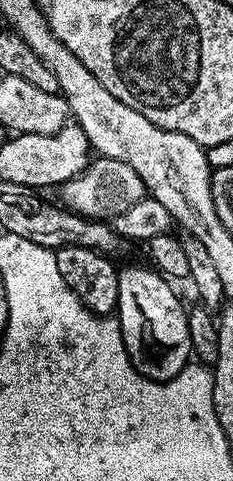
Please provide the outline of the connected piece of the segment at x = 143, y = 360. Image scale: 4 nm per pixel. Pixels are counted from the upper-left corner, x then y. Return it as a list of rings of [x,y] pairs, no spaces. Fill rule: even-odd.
[[[155,267],[119,268],[118,318],[122,341],[132,362],[135,374],[156,383],[172,379],[183,367],[189,366],[193,358],[188,328],[188,311],[180,304],[171,282],[165,279]]]

